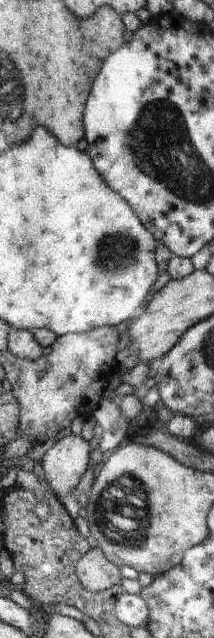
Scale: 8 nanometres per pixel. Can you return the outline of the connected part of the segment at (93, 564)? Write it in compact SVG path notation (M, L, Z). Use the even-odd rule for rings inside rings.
M99 548L86 553L76 565L77 578L83 588L90 592L100 592L123 584L120 567L112 564Z

